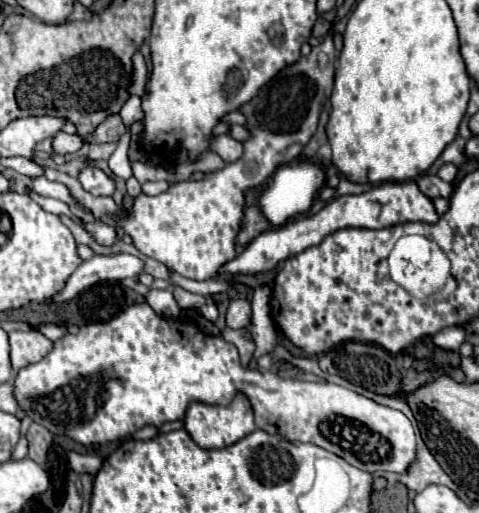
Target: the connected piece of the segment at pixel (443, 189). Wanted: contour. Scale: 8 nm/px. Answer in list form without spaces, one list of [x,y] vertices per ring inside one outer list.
[[[426,175],[426,177],[418,179],[416,183],[418,183],[418,189],[420,189],[426,197],[430,197],[430,199],[436,199],[436,197],[448,199],[450,193],[452,193],[452,185],[450,185],[450,183],[444,183],[444,181],[442,181],[440,177],[436,177],[436,175]]]

